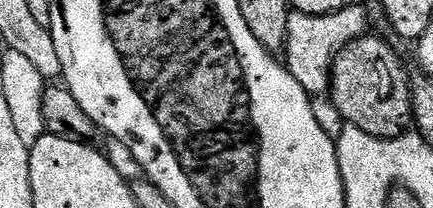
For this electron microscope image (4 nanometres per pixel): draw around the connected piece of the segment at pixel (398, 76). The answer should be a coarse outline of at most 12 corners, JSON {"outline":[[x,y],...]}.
{"outline":[[382,37],[336,55],[328,100],[391,141],[411,128],[412,77]]}

